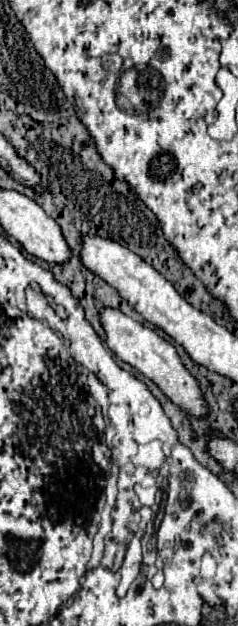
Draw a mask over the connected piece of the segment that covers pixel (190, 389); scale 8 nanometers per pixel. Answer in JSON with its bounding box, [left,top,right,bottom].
[100,308,204,416]

